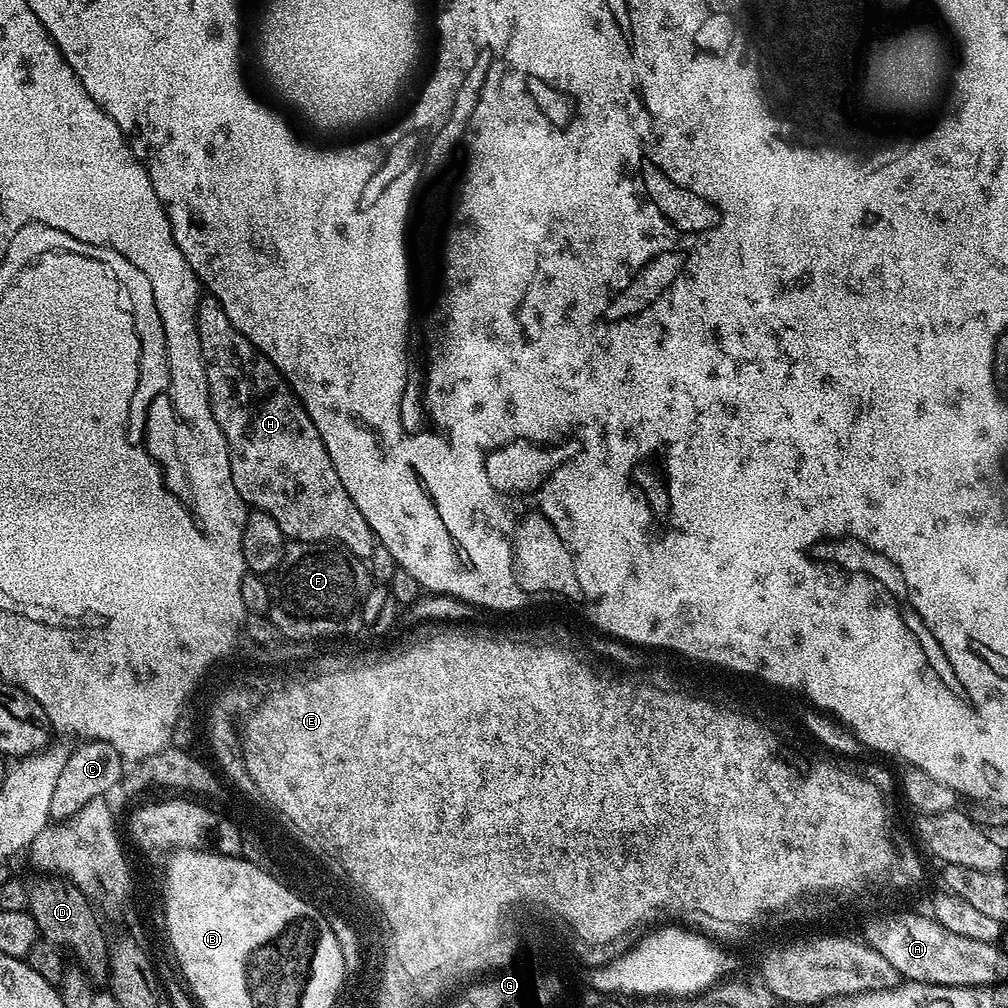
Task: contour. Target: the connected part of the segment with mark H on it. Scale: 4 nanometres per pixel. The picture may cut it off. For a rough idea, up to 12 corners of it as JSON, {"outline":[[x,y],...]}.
{"outline":[[219,300],[195,305],[240,499],[289,541],[371,557],[292,385]]}

